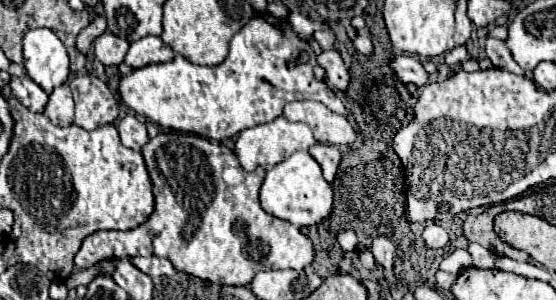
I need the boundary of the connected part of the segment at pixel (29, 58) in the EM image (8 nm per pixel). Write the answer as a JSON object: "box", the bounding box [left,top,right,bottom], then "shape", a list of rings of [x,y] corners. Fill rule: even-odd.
{"box":[23,29,69,93],"shape":[[[31,29],[23,37],[23,67],[45,93],[51,93],[69,77],[69,55],[63,41],[51,29]]]}

